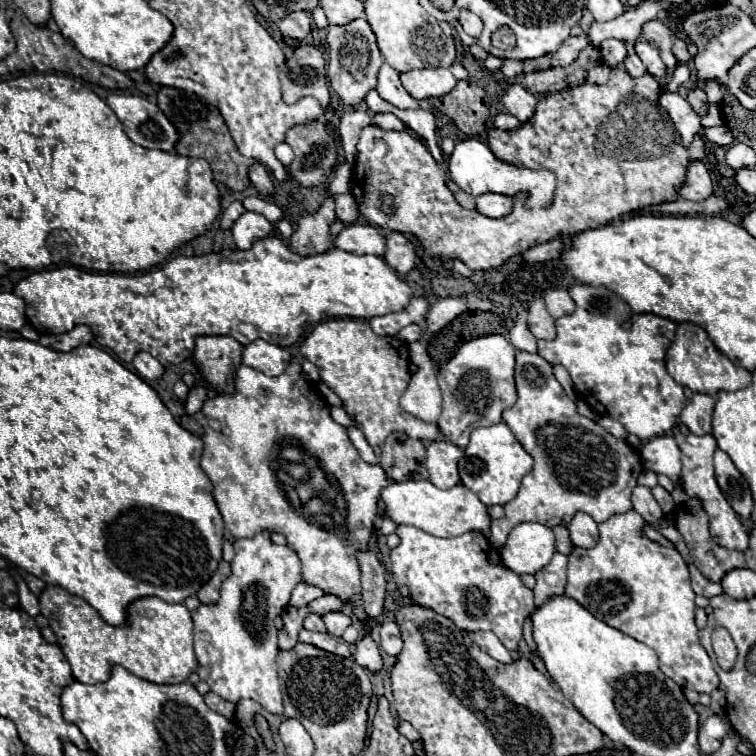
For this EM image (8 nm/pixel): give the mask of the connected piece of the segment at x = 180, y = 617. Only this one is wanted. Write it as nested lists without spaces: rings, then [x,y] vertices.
[[[48,585],[40,593],[40,611],[50,621],[58,645],[80,683],[104,683],[110,677],[112,663],[152,683],[182,683],[198,667],[192,647],[192,617],[182,603],[172,605],[160,597],[140,597],[128,605],[124,625],[114,627],[104,623],[84,599]]]

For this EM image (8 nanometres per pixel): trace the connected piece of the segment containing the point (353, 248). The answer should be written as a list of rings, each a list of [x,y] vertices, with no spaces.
[[[354,223],[344,227],[334,239],[334,245],[356,255],[370,253],[382,257],[386,253],[386,237],[382,229],[368,223]]]

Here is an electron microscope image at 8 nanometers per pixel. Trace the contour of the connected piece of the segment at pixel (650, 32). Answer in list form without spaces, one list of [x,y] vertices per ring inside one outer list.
[[[660,19],[648,21],[648,23],[642,27],[642,37],[644,37],[652,47],[656,47],[656,49],[660,51],[660,57],[662,57],[662,61],[666,63],[666,67],[670,67],[670,69],[676,67],[678,61],[676,61],[674,53],[670,51],[674,35],[672,35],[672,31],[670,31]]]

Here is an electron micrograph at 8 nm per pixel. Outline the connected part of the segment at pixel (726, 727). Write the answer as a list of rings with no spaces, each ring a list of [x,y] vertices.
[[[712,715],[708,717],[698,731],[698,741],[700,741],[700,751],[702,753],[716,753],[720,749],[722,739],[728,735],[732,729],[730,721],[724,715]]]

